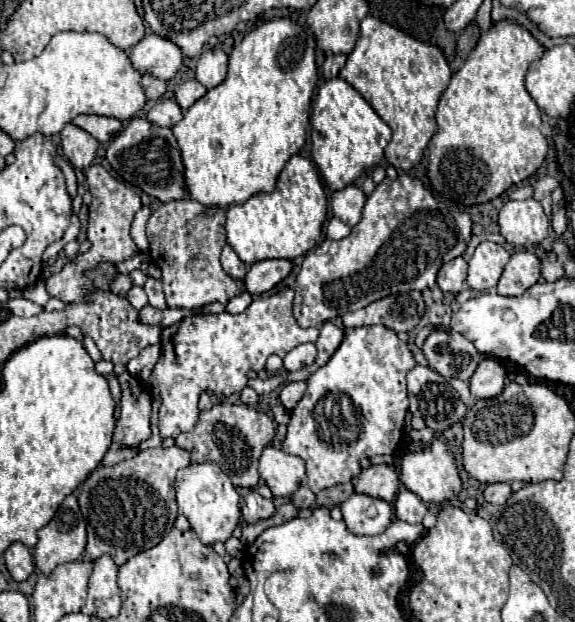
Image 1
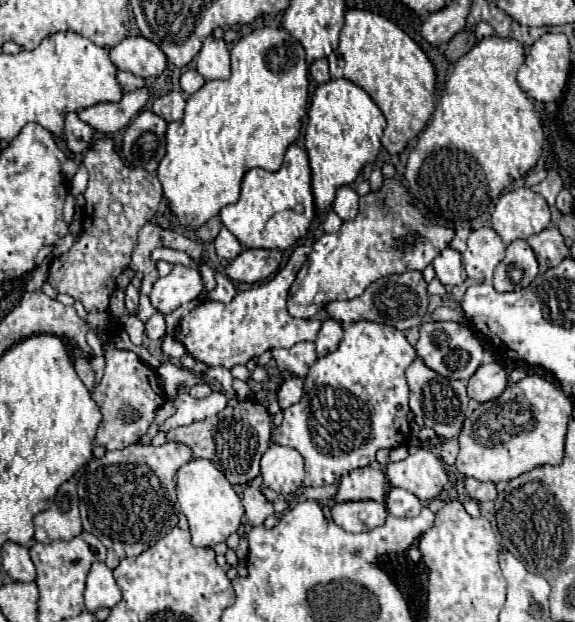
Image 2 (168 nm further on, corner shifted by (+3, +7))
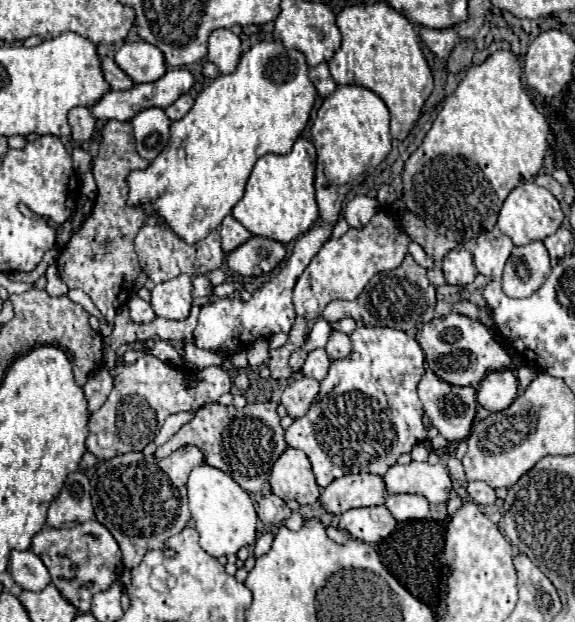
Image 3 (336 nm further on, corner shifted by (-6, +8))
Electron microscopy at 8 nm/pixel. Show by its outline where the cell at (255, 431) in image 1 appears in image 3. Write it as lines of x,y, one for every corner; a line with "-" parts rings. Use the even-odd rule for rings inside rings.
274,402
246,404
242,410
234,406
204,404
192,422
184,424
166,444
158,446
156,456
166,458
180,446
198,446
204,452
206,464
232,476
246,492
260,492
270,478
270,468
278,456
288,448
284,442
284,430
280,426
280,416

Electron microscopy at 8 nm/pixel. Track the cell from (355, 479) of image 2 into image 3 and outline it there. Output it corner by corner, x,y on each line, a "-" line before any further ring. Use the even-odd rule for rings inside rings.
346,474
322,490
320,502
332,514
342,514
352,508
380,506
388,492
378,474

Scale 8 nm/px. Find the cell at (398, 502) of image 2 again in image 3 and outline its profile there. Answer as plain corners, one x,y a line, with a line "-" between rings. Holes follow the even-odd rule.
396,494
386,498
386,508
392,512
392,516
398,522
406,520
424,520
430,516
428,500
424,496
412,496
412,494

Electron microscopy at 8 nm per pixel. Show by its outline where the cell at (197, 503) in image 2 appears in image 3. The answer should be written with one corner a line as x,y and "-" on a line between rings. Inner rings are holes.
202,464
190,472
188,478
188,502
192,520
200,534
200,546
214,558
236,554
242,546
250,546
256,540
256,510
250,496
222,470

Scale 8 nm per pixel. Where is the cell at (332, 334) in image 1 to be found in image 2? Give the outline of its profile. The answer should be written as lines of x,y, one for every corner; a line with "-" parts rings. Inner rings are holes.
325,319
323,327
315,339
315,347
317,347
317,357
325,357
327,353
335,351
339,347
339,341
343,337
343,329
337,321
333,319

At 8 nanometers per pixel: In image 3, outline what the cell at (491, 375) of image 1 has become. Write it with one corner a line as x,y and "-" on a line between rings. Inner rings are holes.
508,368
496,370
496,372
490,372
480,382
478,402
490,412
498,412
512,404
512,400
516,398
516,390
518,390
518,380
514,372

